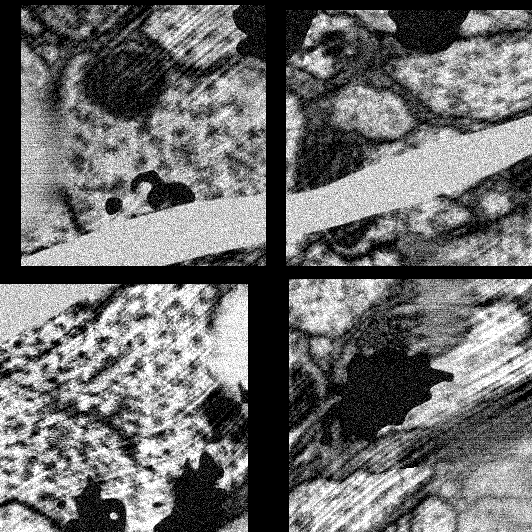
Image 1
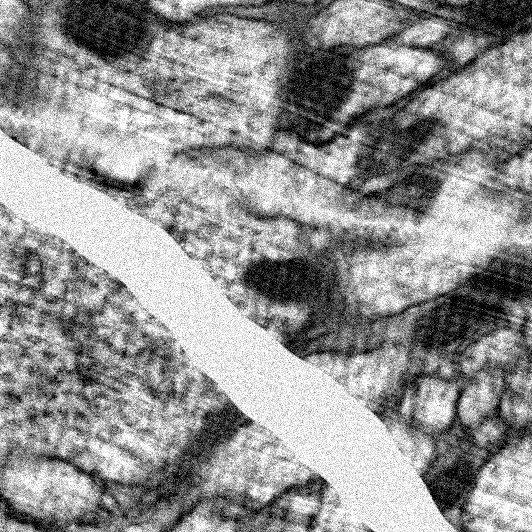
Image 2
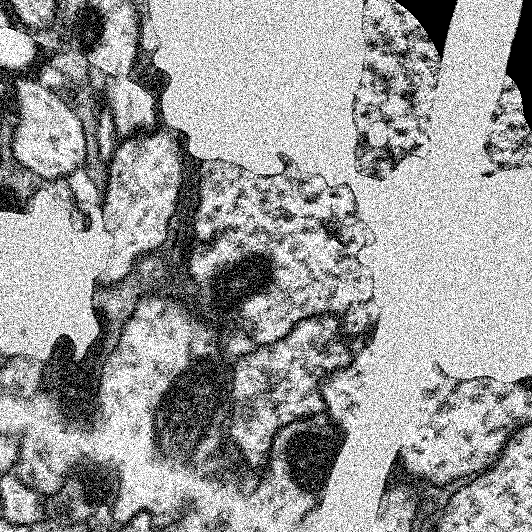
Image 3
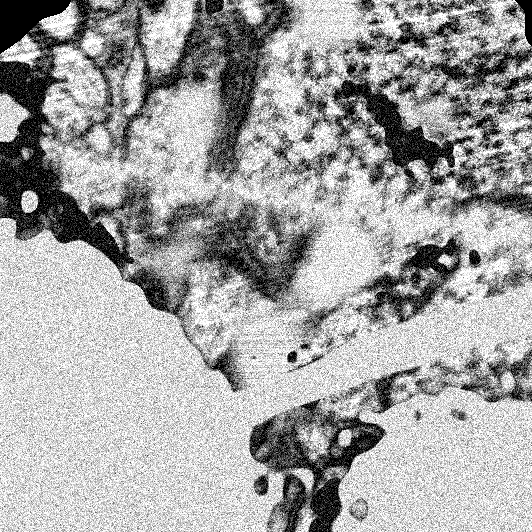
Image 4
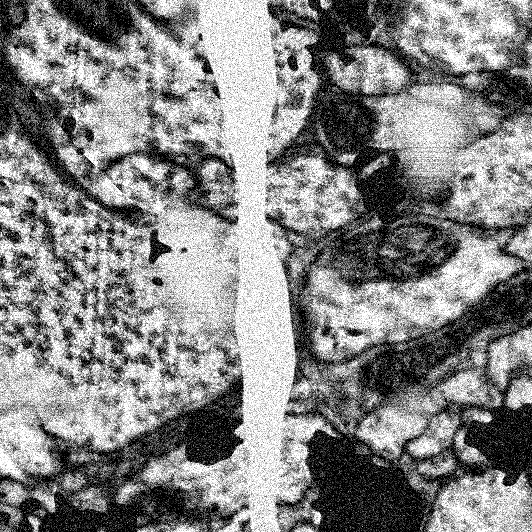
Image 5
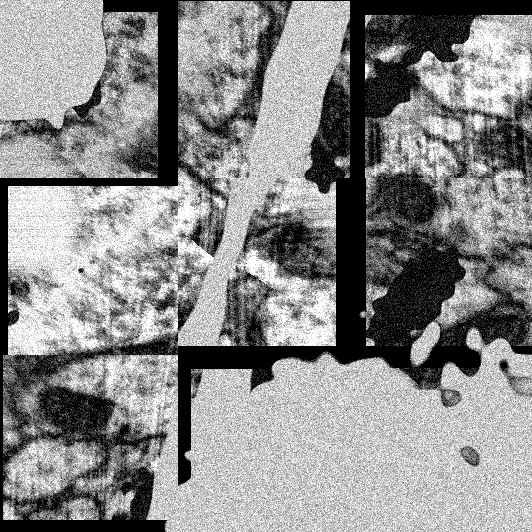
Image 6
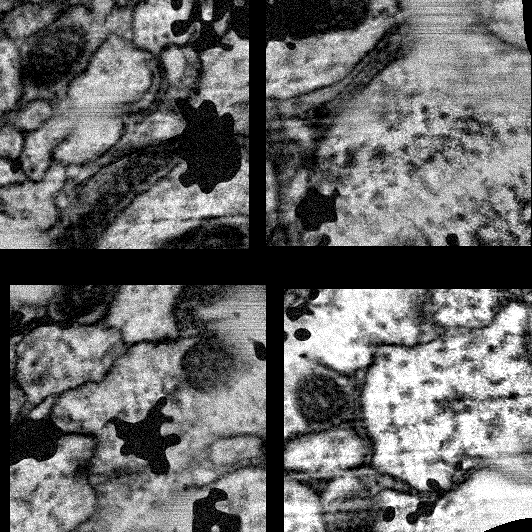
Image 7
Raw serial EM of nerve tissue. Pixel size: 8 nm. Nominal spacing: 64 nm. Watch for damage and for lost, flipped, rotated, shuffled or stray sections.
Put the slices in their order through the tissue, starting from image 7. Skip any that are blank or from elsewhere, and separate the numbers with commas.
7, 6, 5, 4, 3, 2, 1

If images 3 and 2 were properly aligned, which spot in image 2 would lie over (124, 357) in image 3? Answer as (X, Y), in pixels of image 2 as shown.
(412, 294)

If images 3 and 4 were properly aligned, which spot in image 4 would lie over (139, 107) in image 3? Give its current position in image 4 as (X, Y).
(167, 65)

